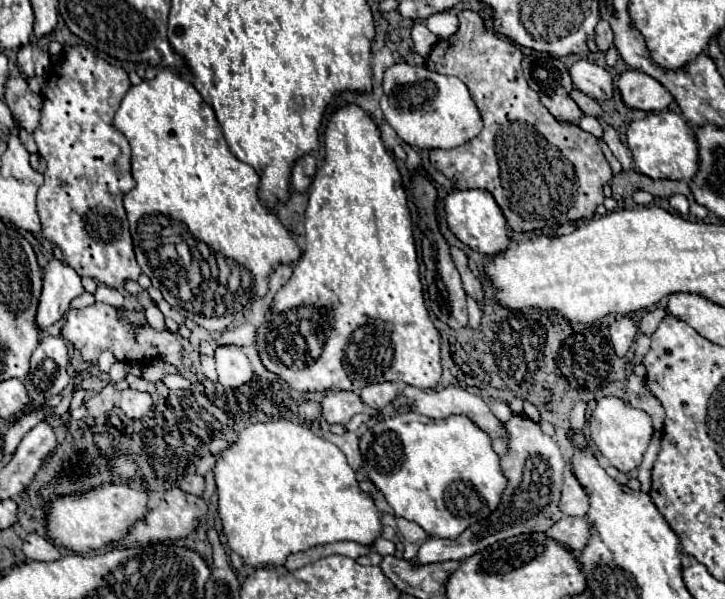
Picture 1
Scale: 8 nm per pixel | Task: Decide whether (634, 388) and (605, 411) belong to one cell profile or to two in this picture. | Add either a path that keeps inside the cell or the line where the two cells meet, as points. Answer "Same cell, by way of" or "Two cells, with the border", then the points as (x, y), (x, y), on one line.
Two cells, with the border (624, 399), (627, 405), (633, 406), (635, 409), (641, 409), (641, 411), (649, 414), (654, 432)

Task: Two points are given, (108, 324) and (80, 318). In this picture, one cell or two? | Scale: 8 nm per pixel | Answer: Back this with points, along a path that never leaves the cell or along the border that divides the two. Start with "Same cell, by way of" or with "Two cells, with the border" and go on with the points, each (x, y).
Same cell, by way of (94, 321)

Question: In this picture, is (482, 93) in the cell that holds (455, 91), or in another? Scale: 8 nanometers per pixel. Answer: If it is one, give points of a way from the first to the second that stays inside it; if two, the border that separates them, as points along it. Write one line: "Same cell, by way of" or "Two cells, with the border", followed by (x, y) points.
Two cells, with the border (424, 66), (429, 71), (442, 73), (443, 75), (452, 75), (461, 79), (467, 86), (481, 114), (483, 122), (481, 132), (477, 137), (460, 146)

